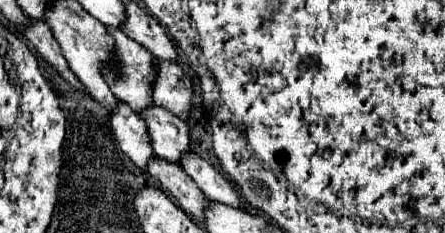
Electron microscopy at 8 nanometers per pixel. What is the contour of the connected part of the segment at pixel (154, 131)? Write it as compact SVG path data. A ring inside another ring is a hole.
M150 105L146 107L144 111L140 111L146 127L148 127L148 135L150 135L150 143L152 143L152 149L156 155L168 159L168 161L174 161L178 163L180 161L180 155L182 151L190 151L190 137L188 137L188 127L182 119L170 115L170 111L164 111L164 107L156 107L156 105Z

